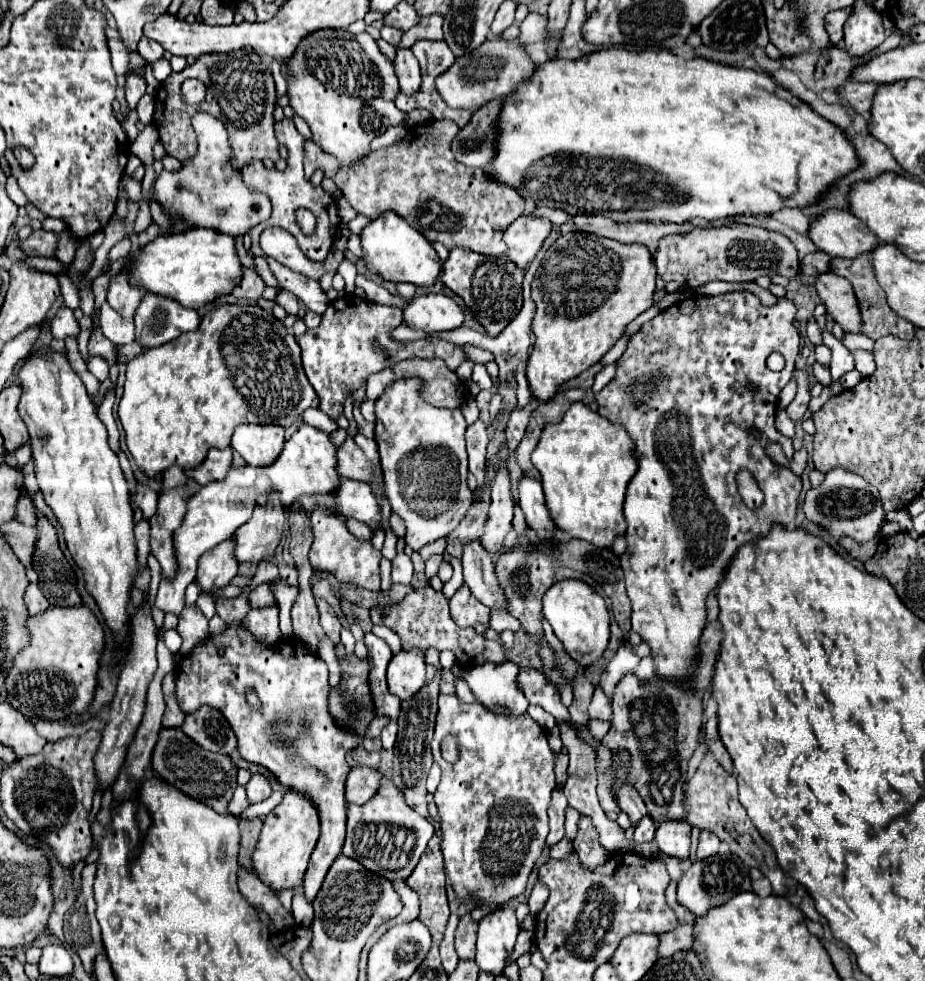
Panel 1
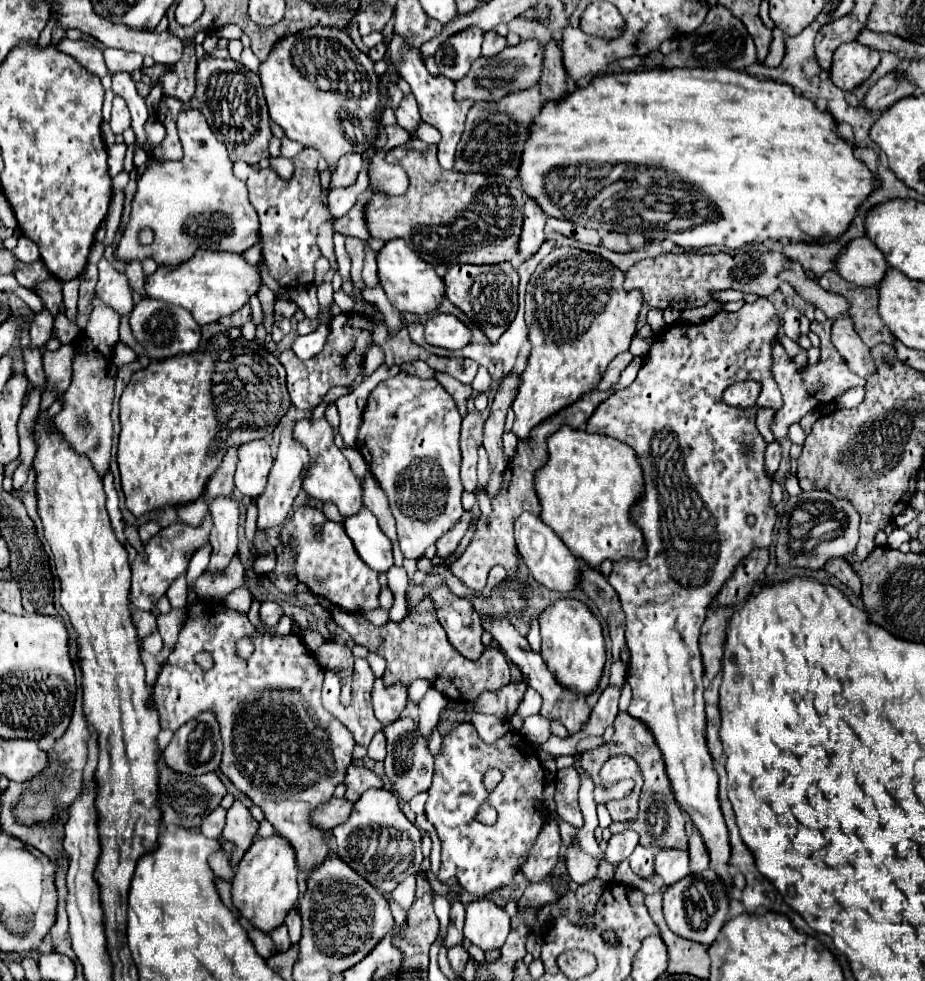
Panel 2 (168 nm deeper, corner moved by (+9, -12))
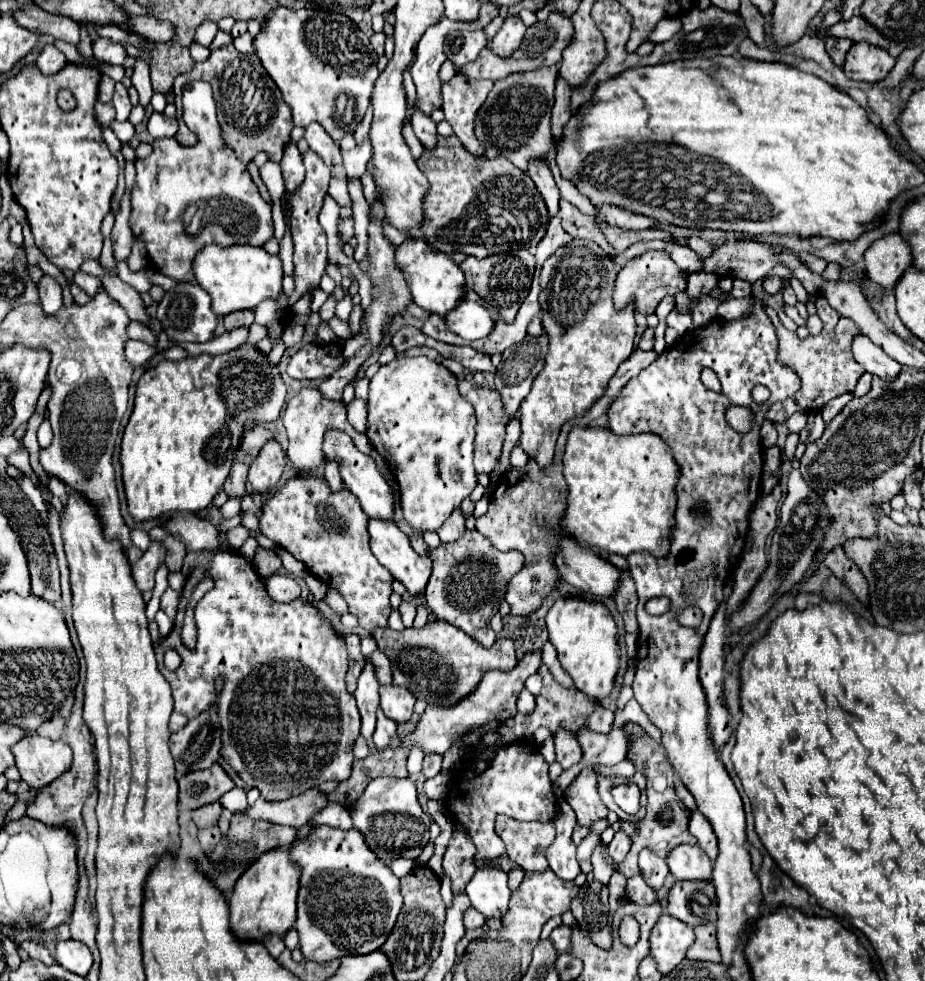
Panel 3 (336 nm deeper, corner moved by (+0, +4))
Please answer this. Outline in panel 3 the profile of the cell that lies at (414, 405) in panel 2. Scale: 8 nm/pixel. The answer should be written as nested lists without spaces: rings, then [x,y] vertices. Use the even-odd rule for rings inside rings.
[[[398,356],[384,364],[370,380],[368,390],[368,430],[372,446],[386,458],[394,478],[400,484],[400,498],[406,522],[422,534],[424,530],[436,532],[444,520],[452,514],[460,502],[472,494],[476,488],[476,472],[472,464],[474,436],[476,436],[476,414],[472,404],[468,404],[458,392],[458,380],[442,364],[420,358]]]

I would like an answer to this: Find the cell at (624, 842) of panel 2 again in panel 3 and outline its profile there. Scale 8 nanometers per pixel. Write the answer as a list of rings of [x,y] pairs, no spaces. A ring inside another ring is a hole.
[[[624,832],[614,834],[614,840],[608,846],[608,854],[618,866],[624,862],[626,854],[630,852],[630,844],[632,844],[632,840],[628,840],[628,836],[624,836]]]

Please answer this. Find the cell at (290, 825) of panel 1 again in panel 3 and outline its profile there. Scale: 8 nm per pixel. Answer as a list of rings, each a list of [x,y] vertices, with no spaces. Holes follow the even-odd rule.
[[[286,848],[272,850],[264,854],[240,880],[230,896],[230,928],[234,936],[242,942],[262,942],[266,934],[276,934],[282,938],[294,928],[296,920],[296,896],[298,896],[300,870],[290,862],[290,852]]]

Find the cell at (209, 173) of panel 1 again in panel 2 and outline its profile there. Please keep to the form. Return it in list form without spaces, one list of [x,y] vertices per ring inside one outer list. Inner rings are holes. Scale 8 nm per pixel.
[[[193,108],[183,110],[177,118],[177,130],[185,156],[179,162],[153,160],[139,178],[129,226],[115,248],[121,262],[151,256],[157,264],[175,266],[189,260],[197,248],[241,254],[259,240],[259,218],[249,202],[247,186],[233,176],[227,148],[215,138],[203,114]],[[143,228],[151,228],[155,234],[155,240],[147,246],[137,240]]]

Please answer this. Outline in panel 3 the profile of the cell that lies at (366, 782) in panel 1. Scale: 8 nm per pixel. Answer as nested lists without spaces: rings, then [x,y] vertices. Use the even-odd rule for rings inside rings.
[[[316,788],[306,790],[300,796],[282,800],[282,802],[268,802],[264,798],[258,798],[252,806],[244,810],[244,814],[252,820],[264,820],[272,824],[302,828],[308,818],[312,818],[318,810],[322,810],[328,804],[326,794],[320,794]]]

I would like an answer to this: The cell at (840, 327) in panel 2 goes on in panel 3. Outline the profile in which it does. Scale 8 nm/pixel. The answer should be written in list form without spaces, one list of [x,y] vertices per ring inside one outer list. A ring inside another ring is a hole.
[[[860,334],[856,342],[852,342],[852,352],[856,362],[862,364],[866,372],[882,378],[884,382],[894,380],[902,370],[902,366],[896,360],[892,360],[880,346],[872,344],[872,340],[868,340],[868,336],[864,334]]]

